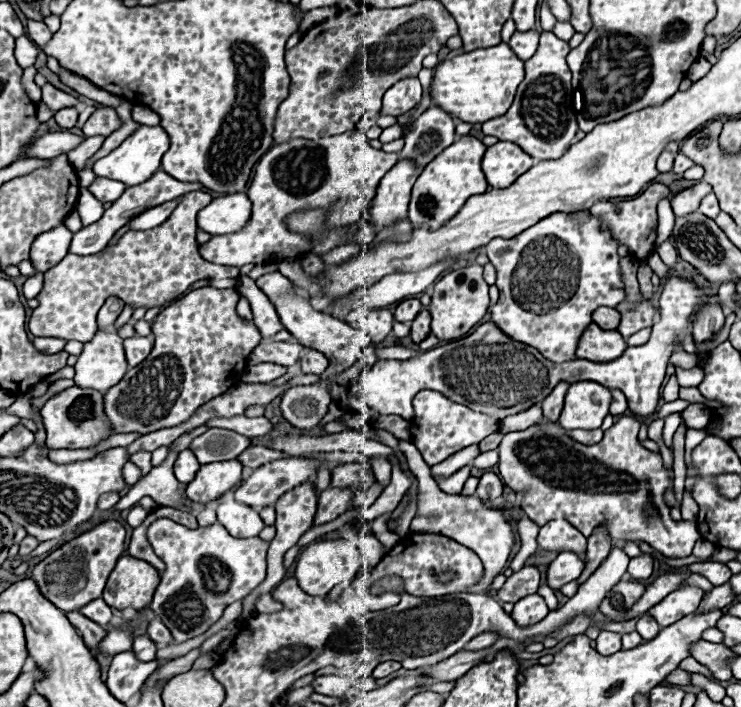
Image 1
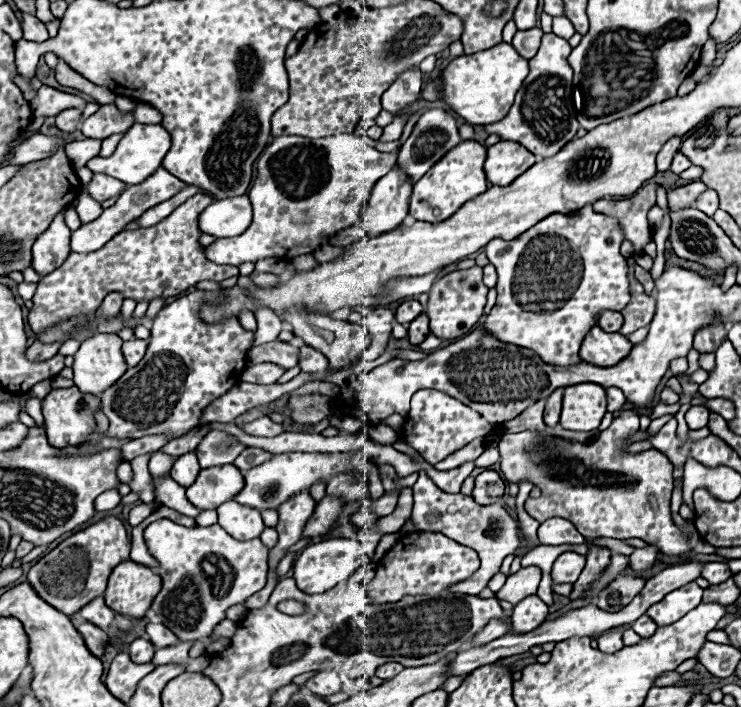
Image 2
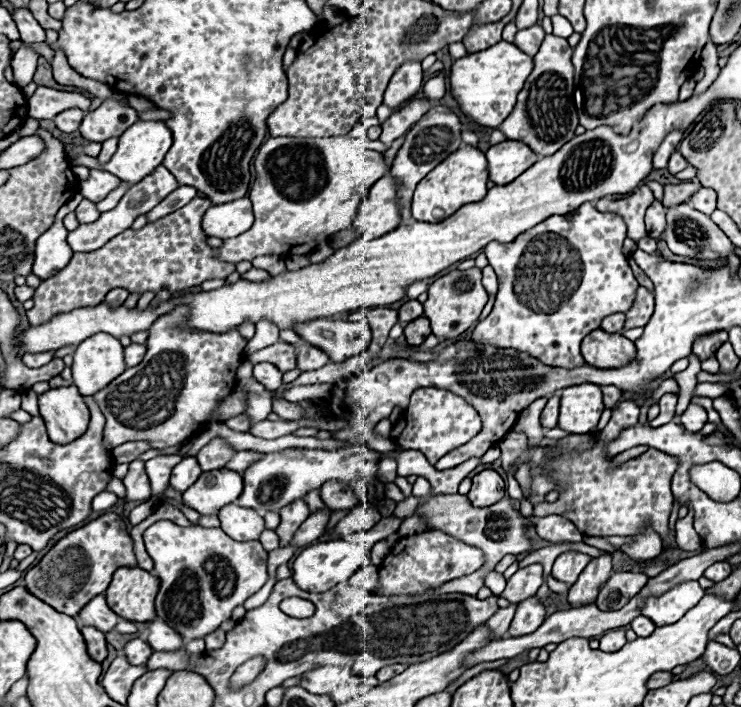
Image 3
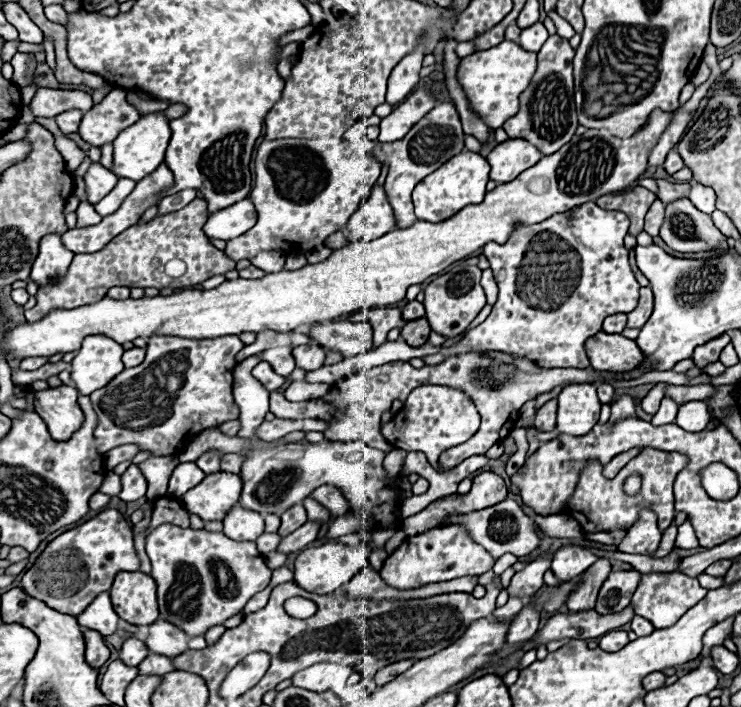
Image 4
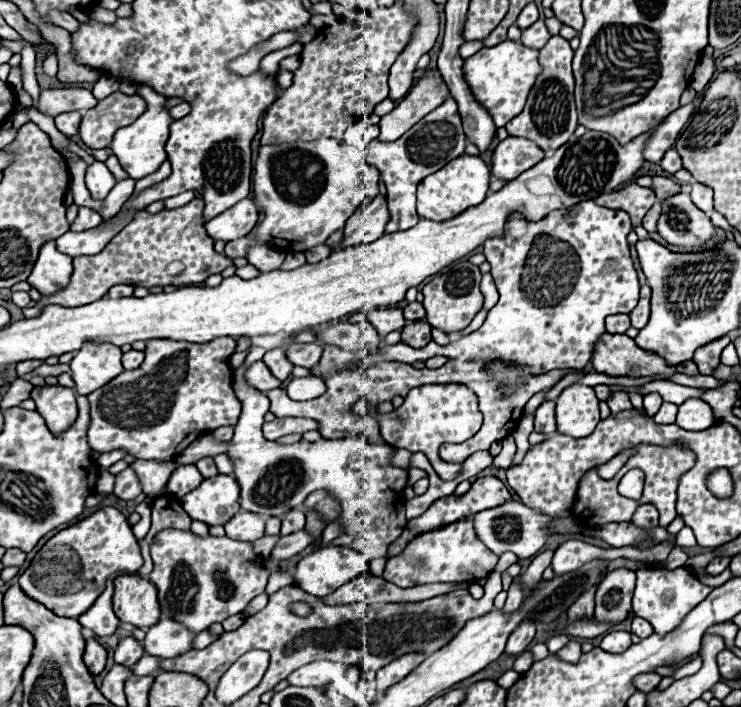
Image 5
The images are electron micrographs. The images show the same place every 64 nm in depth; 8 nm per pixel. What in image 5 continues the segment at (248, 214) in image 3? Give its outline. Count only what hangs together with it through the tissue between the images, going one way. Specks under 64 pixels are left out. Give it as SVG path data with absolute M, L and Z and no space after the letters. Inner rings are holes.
M244 198L238 204L234 204L232 208L214 216L206 224L206 232L214 240L224 240L224 242L238 240L256 226L256 220L258 220L258 210L256 210L254 200Z

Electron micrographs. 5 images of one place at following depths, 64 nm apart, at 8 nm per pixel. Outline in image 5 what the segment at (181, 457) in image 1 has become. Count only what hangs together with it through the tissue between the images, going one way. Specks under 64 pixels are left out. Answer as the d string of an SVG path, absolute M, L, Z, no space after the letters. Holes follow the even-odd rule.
M194 464L180 466L178 470L172 472L172 476L168 480L168 494L180 500L180 496L186 496L188 492L192 492L192 488L196 488L196 484L200 484L200 480L202 480L202 476Z

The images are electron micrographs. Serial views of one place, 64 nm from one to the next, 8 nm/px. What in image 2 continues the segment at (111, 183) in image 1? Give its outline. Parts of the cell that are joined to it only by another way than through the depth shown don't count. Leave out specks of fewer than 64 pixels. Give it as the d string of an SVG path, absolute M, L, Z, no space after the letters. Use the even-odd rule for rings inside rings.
M94 174L92 180L84 186L84 190L98 202L104 202L116 194L120 194L126 188L124 182L108 176L108 174Z

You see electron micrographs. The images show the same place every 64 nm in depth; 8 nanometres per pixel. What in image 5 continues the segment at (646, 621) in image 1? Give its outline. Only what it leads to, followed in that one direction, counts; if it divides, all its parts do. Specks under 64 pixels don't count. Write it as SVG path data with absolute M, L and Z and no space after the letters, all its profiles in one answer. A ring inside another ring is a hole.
M638 616L632 618L632 634L644 638L644 636L652 636L652 632L654 632L654 630L652 630L652 626L650 626L646 620L642 620L642 618L638 618Z

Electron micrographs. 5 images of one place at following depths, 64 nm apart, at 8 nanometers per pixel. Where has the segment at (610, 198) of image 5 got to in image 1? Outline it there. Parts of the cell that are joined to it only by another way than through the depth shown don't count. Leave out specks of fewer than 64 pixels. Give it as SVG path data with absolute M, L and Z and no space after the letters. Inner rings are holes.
M651 183L642 194L638 194L638 198L634 200L622 200L622 202L608 202L608 200L602 200L602 202L596 202L590 212L594 216L598 216L602 220L602 226L604 230L612 230L614 238L620 242L620 244L626 244L628 250L630 250L630 256L638 258L638 260L646 260L652 246L654 246L654 240L656 240L656 224L658 224L658 218L656 218L656 204L662 200L662 198L668 198L670 196L670 190L668 186L664 186L661 183Z

